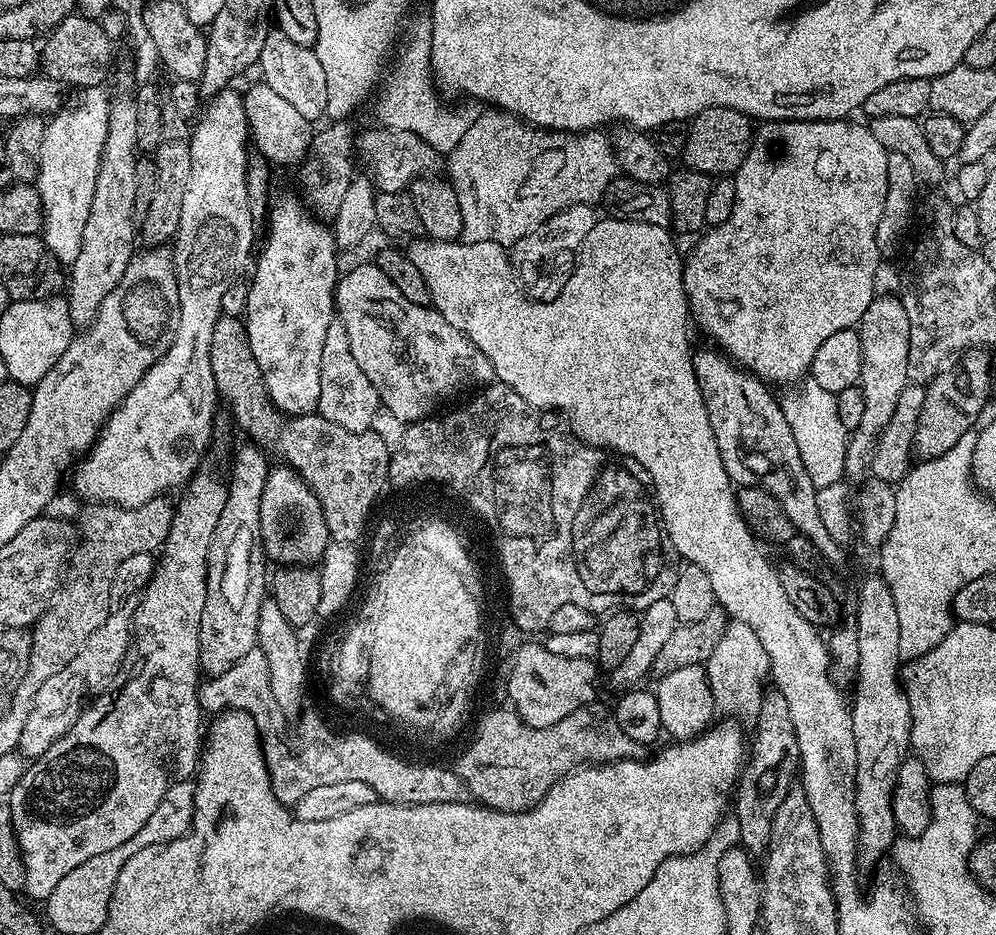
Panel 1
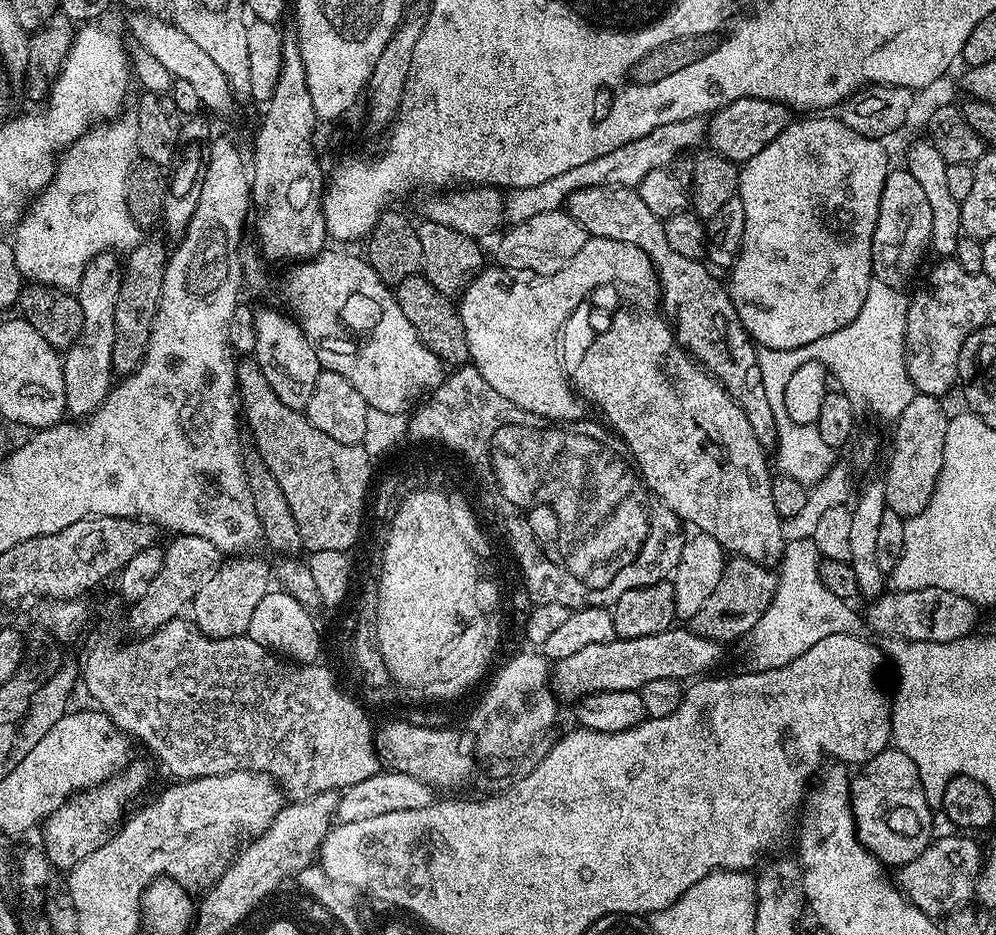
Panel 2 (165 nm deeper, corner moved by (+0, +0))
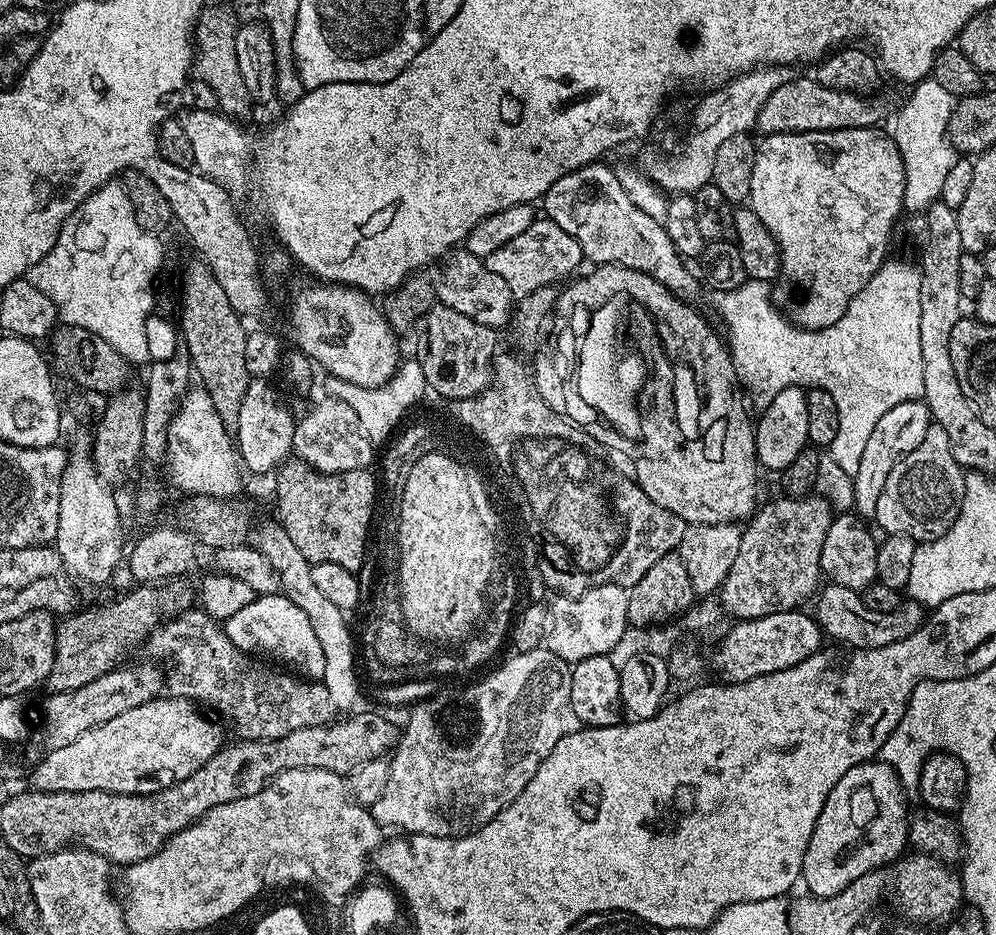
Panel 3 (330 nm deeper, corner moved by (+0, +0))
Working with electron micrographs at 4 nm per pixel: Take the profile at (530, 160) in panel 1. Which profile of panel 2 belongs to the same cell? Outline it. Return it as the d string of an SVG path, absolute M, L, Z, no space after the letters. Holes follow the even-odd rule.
M703 116L658 126L658 130L650 130L650 134L634 142L626 142L626 146L618 146L618 150L610 150L610 154L602 154L602 158L594 158L594 162L586 162L583 166L578 166L566 174L558 174L558 178L550 178L550 182L542 182L542 186L509 191L506 196L507 219L519 222L534 218L534 214L546 214L563 209L568 196L574 194L579 188L602 186L603 188L639 189L640 183L646 178L646 174L650 174L650 170L668 168L678 153L699 149L705 140L706 120Z

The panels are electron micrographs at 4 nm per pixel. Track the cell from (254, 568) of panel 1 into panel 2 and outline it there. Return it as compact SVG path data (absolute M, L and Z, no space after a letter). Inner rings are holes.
M240 554L235 558L228 558L221 563L220 568L198 590L190 605L190 619L192 623L215 640L243 636L250 626L250 618L262 598L270 590L268 584L268 568L260 560L255 560L252 554Z

